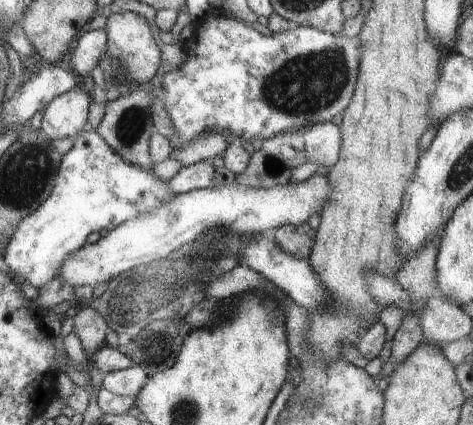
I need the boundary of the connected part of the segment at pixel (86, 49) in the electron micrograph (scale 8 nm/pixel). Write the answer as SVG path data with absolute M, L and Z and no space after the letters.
M106 29L87 32L79 41L74 42L75 51L65 66L80 80L86 77L107 53L107 40Z

